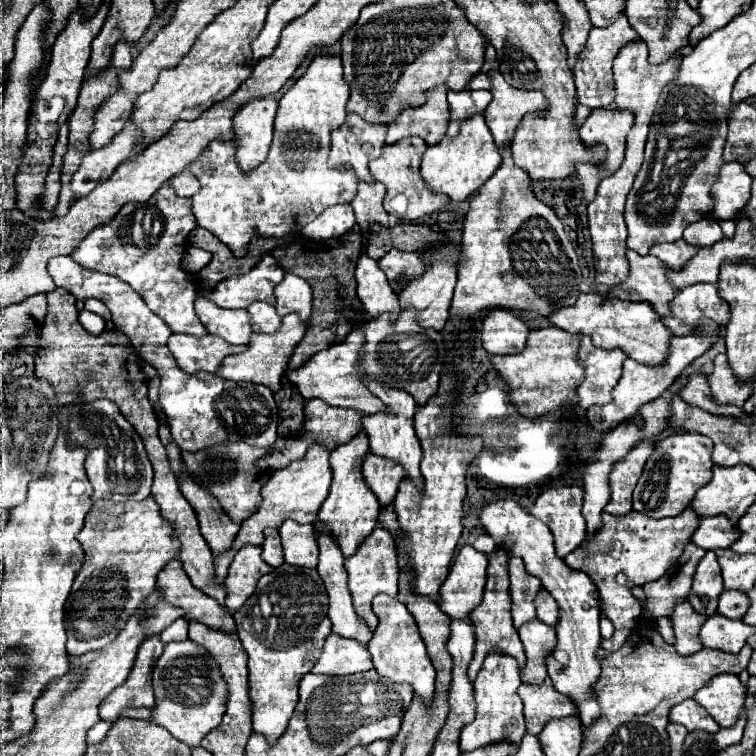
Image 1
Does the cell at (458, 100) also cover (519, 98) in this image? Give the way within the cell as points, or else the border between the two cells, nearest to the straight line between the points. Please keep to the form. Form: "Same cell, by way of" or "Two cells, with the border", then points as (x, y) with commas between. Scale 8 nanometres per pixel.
Two cells, with the border (467, 88), (468, 90), (484, 89), (489, 90), (492, 93), (491, 102), (489, 103), (487, 109), (485, 109), (484, 114)

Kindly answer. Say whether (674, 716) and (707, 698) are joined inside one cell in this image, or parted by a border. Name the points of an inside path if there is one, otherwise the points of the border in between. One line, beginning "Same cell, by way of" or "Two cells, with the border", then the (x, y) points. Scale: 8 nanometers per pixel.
Two cells, with the border (693, 698), (694, 702), (697, 702), (711, 715), (720, 728)

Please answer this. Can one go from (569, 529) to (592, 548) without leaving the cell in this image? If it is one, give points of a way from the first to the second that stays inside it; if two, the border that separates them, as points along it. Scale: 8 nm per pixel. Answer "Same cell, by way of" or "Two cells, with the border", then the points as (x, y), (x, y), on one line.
Two cells, with the border (565, 560), (565, 557), (567, 557), (567, 555), (569, 555), (571, 551), (577, 550), (577, 547), (580, 547), (586, 541), (586, 538)

